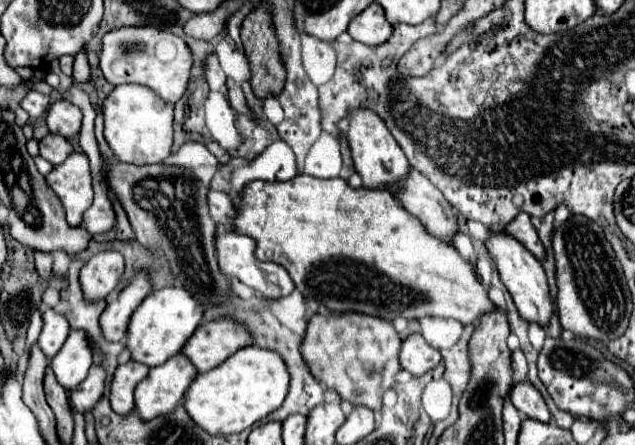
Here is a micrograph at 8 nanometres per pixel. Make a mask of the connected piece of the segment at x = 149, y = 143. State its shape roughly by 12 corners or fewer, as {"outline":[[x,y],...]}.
{"outline":[[140,84],[104,100],[104,138],[120,162],[170,156],[174,106]]}

